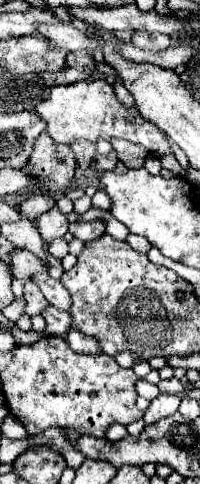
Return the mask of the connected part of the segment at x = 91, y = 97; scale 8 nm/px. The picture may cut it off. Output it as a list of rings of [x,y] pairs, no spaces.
[[[103,78],[81,80],[69,86],[53,86],[49,100],[39,102],[31,112],[47,122],[45,132],[61,144],[71,144],[77,138],[85,138],[91,142],[97,142],[99,138],[125,138],[129,142],[141,144],[155,156],[171,152],[165,140],[165,132],[159,130],[153,122],[145,120],[137,108],[125,108],[121,102],[117,102],[111,84],[107,84]]]

